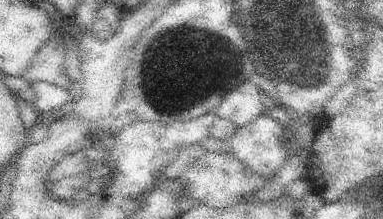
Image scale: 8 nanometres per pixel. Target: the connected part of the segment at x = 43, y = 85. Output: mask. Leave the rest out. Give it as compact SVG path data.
M35 81L28 83L34 90L35 98L33 105L37 105L35 109L42 115L60 113L63 109L69 107L74 100L68 89L45 82Z

